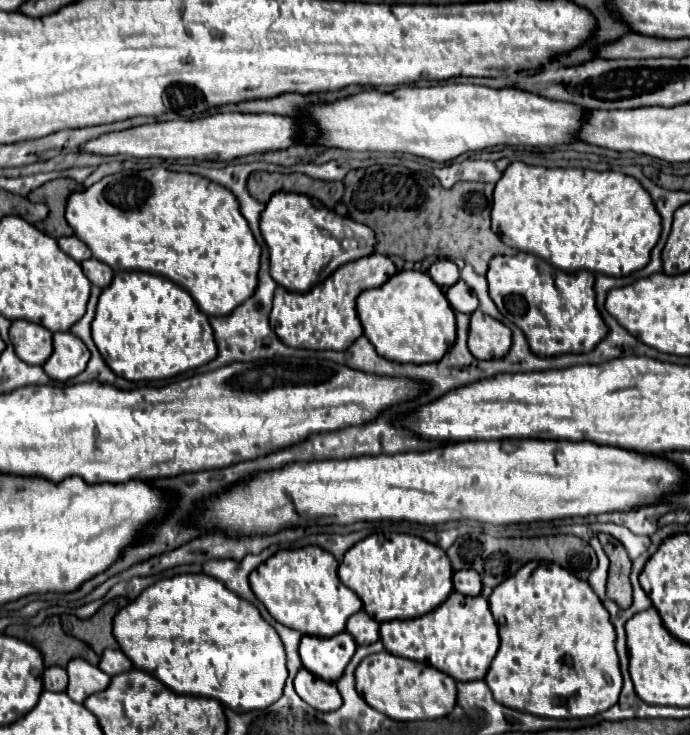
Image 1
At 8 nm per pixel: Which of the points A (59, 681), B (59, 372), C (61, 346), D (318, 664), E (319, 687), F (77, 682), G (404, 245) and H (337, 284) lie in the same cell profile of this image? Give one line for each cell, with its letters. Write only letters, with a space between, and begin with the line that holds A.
A
B C
D
E
F
G
H

